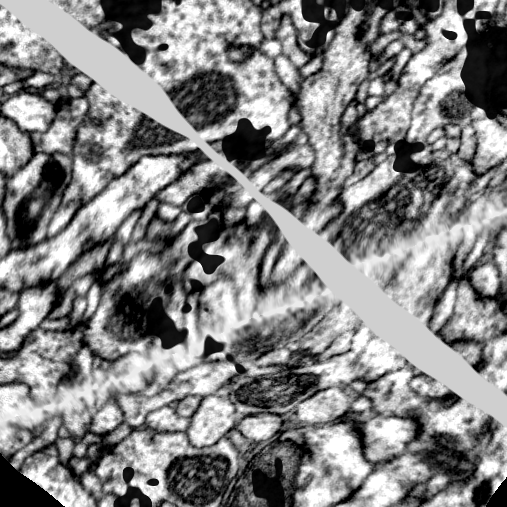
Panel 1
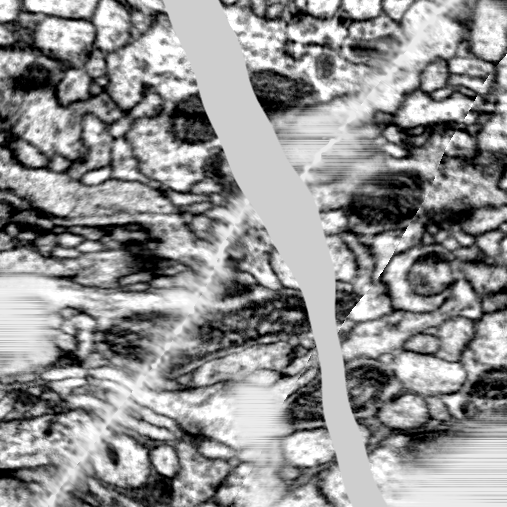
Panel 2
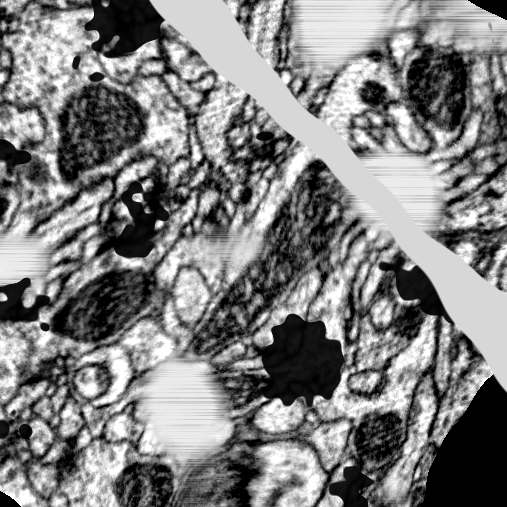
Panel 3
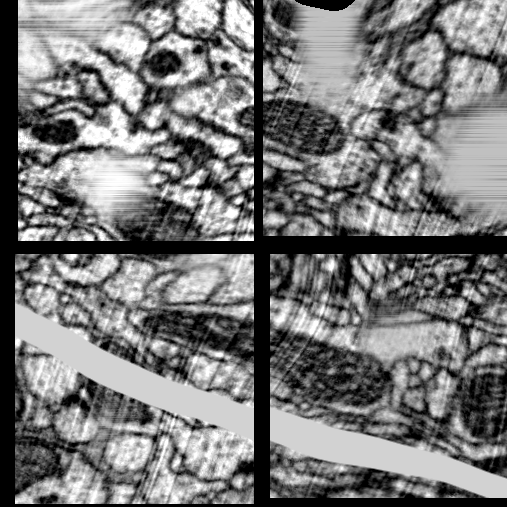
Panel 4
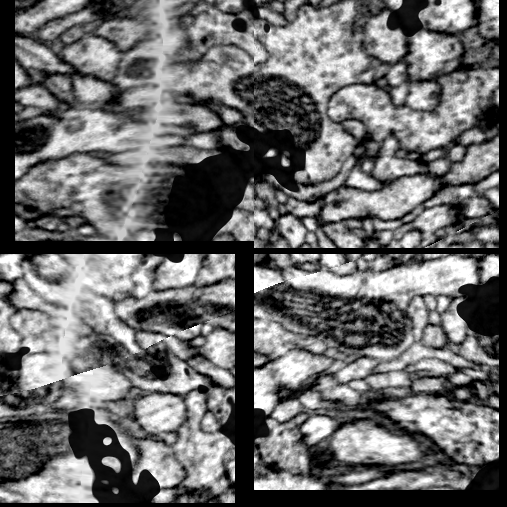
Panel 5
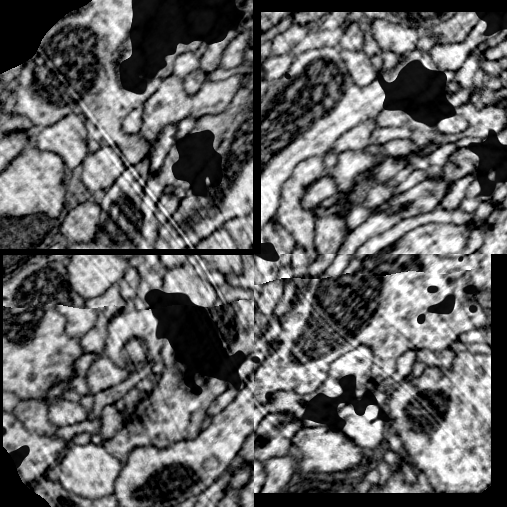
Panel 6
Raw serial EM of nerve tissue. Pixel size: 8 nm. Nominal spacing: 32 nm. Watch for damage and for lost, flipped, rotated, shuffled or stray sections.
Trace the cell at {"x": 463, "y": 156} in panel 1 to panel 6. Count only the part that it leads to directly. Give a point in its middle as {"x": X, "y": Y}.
{"x": 353, "y": 37}

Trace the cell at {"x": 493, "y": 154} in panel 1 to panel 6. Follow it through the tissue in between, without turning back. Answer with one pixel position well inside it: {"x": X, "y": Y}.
{"x": 388, "y": 36}

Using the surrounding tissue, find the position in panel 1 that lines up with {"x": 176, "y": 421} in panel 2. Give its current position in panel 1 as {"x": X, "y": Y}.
{"x": 453, "y": 260}

